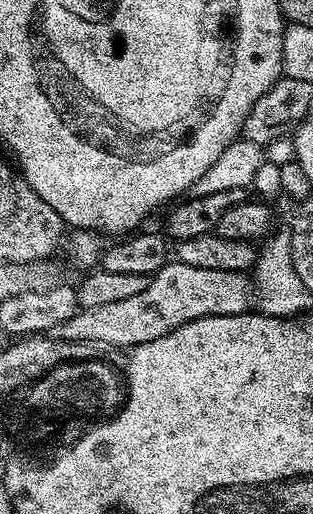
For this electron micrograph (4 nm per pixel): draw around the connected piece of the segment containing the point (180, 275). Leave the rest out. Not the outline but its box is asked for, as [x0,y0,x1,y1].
[52,261,252,349]

